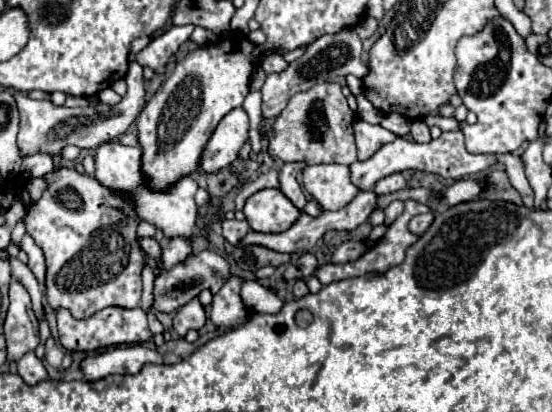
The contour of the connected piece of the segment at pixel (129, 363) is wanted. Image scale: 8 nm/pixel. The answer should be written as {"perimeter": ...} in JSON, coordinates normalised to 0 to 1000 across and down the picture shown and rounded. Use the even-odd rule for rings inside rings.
{"perimeter":[[[257,835],[199,845],[181,854],[178,864],[159,864],[149,879],[149,903],[156,922],[185,922],[199,908],[250,908],[254,893],[268,879],[293,883],[297,864],[286,850],[272,850]]]}

